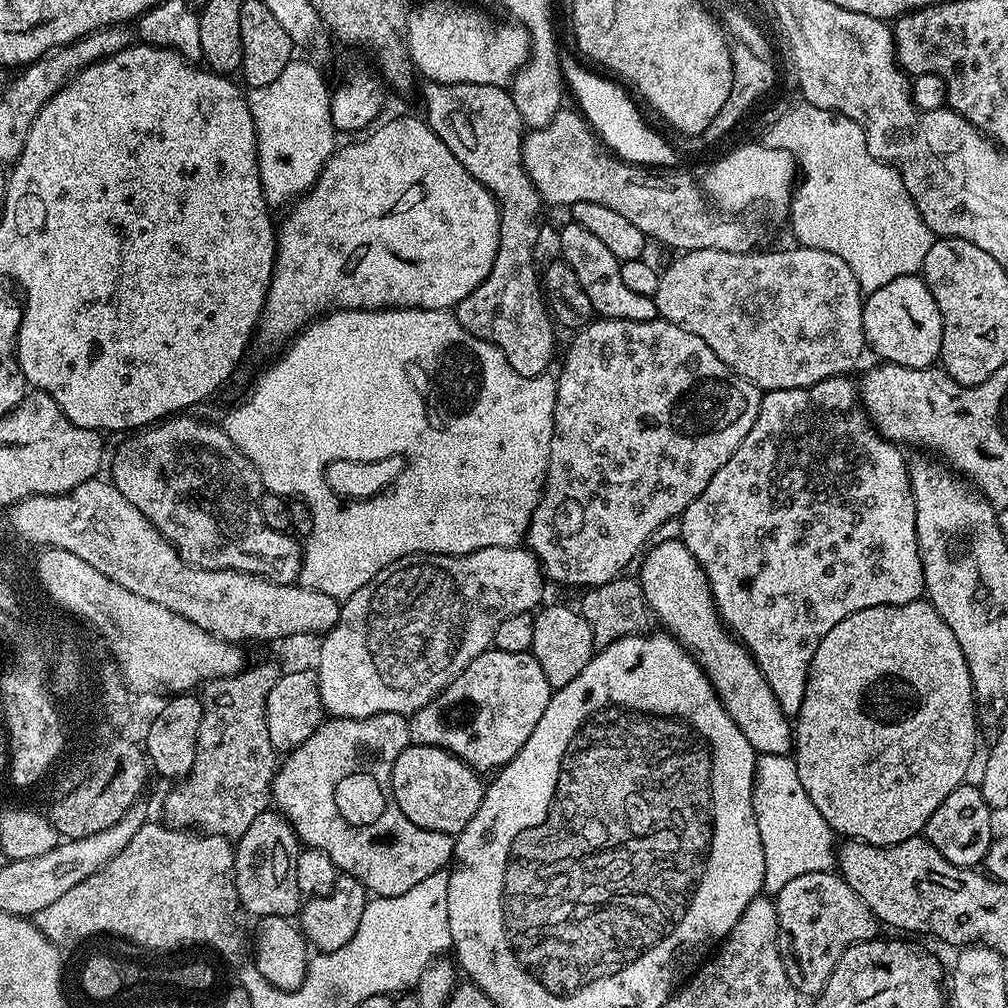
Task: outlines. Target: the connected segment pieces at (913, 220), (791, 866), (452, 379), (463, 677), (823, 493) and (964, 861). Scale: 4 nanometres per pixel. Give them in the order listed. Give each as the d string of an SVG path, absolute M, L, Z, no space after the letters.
M807 102L801 105L782 113L762 136L769 148L786 150L796 159L800 177L790 201L795 243L838 254L854 270L865 294L882 290L894 278L917 275L934 233L918 214L899 172L872 157L858 122L830 108L814 108Z
M760 754L756 757L756 777L752 787L754 818L762 838L766 858L763 891L775 894L793 878L811 872L832 872L838 864L838 840L832 827L810 802L810 794L798 778L798 766L791 755Z
M337 308L335 312L327 313L313 320L311 324L297 332L291 343L287 345L287 348L288 352L282 353L280 360L274 361L257 378L256 385L252 388L252 393L241 404L234 405L225 414L222 427L224 433L230 438L230 442L234 442L234 446L238 450L242 450L242 454L246 454L246 458L250 458L250 462L258 470L261 485L267 491L273 492L275 496L299 498L310 510L313 535L307 537L306 558L300 561L300 579L298 581L300 587L318 590L322 594L330 594L336 600L343 602L347 600L350 594L354 594L359 588L370 583L386 566L390 566L395 560L401 560L404 556L414 556L417 554L426 556L465 556L471 552L477 552L483 548L493 548L494 546L514 548L527 537L530 518L534 514L534 510L540 505L540 495L544 493L544 479L548 473L550 438L552 437L552 427L554 426L552 415L554 414L554 402L556 401L556 381L551 375L523 376L518 374L518 370L514 370L514 366L510 366L510 362L502 354L502 350L498 350L490 342L474 338L474 334L467 332L456 321L455 315L451 311L443 308L438 310L430 310L429 308L386 308L383 310Z
M489 650L474 658L474 662L470 662L428 705L412 713L410 736L415 743L448 751L480 774L491 773L511 762L518 750L526 746L526 738L534 734L534 726L538 726L538 718L542 718L553 691L550 682L546 682L546 674L542 674L542 666L538 666L531 652L506 654Z
M851 375L831 376L809 388L794 390L774 390L764 392L760 397L760 409L754 426L750 426L750 434L742 438L738 450L710 478L710 486L694 498L682 519L679 521L684 545L694 554L694 558L704 569L710 582L712 597L720 618L729 632L747 648L754 662L762 670L774 698L778 698L778 706L790 718L794 718L802 706L802 698L806 694L806 682L810 662L814 658L814 650L818 650L818 642L842 622L850 614L858 610L866 610L870 606L883 604L905 604L921 599L924 591L924 571L922 558L918 550L918 534L916 533L916 499L912 496L912 483L908 477L909 461L899 447L884 439L872 426L860 403L860 390L857 381Z
M965 782L942 798L942 806L930 814L922 835L932 843L934 850L938 850L938 854L942 854L942 858L946 858L946 862L954 862L959 868L976 868L983 865L984 856L994 839L992 816L993 809L982 798L979 787Z

